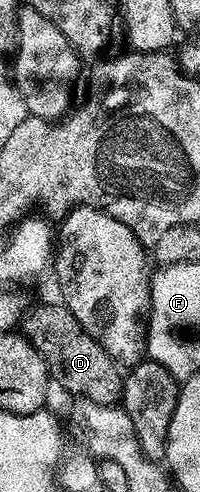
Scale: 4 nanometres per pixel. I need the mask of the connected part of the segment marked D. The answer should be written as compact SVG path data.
M47 302L29 309L22 315L21 332L29 340L48 367L50 377L72 395L87 396L92 401L114 404L124 391L124 377L117 362L99 342L82 328L82 324L60 302Z

